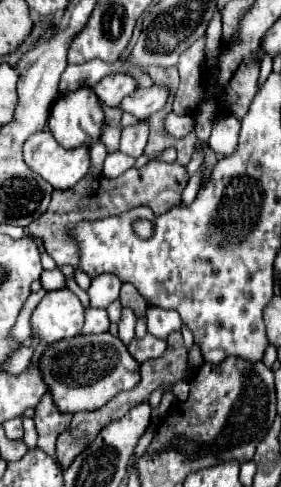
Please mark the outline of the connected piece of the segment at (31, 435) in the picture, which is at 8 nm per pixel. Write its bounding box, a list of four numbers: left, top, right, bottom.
[21,415,38,448]

